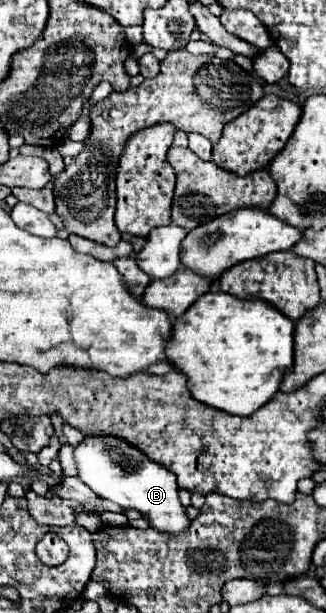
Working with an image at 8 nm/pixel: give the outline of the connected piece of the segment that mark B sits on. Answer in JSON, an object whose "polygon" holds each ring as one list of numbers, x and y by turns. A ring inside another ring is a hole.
{"polygon":[[85,437,85,441,75,447,75,461,79,467,79,479,89,485,93,493,121,507,139,511,153,529,175,537,185,533,191,525,177,495,175,475,165,467,151,463,137,447,117,437]]}

